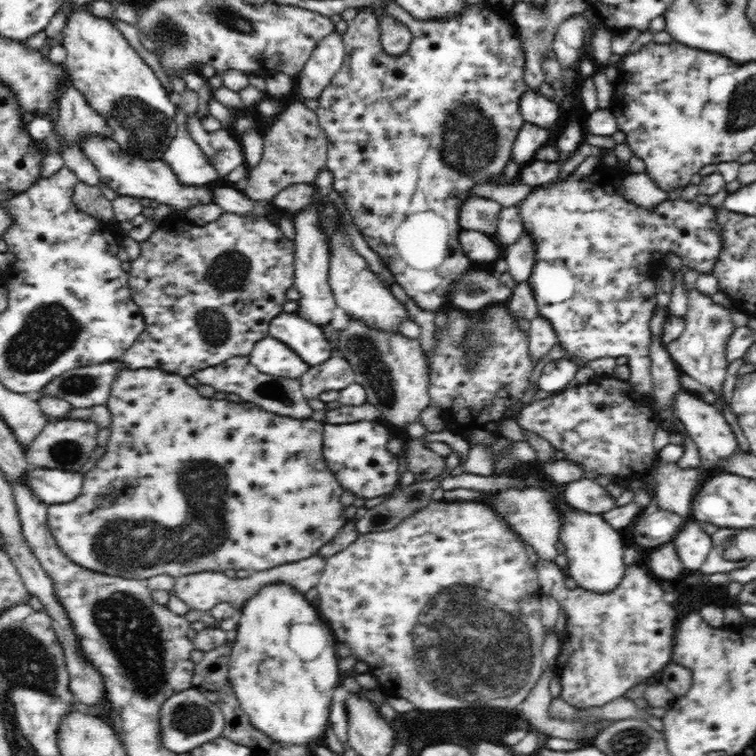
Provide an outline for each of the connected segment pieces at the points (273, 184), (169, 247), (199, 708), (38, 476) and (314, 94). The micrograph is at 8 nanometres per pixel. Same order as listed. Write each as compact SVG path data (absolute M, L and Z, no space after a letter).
M303 102L286 103L283 111L271 119L262 136L263 155L256 166L249 168L248 185L242 191L252 200L269 202L276 194L284 191L287 186L298 183L314 183L318 173L326 169L328 147L326 133L320 126L316 112L307 108Z
M225 212L217 220L198 226L193 224L190 219L181 217L176 220L171 229L159 226L148 236L148 240L144 240L139 245L141 248L140 256L131 261L131 268L127 273L129 274L132 300L139 306L147 325L133 346L124 352L122 362L127 369L139 370L149 367L187 378L193 376L198 370L219 366L230 358L236 356L249 357L255 344L270 336L268 324L278 314L283 313L284 302L287 300L286 291L294 284L294 242L286 238L277 224L272 223L266 217L260 217L260 215L256 217L256 215L238 215Z
M188 689L173 694L166 699L159 712L161 724L161 741L170 752L182 754L190 752L201 744L212 742L223 733L225 718L217 704L210 702L198 689Z
M28 468L24 483L34 496L48 505L73 501L84 486L80 472L69 472L56 468Z
M332 31L317 42L316 48L296 76L296 90L305 98L317 99L332 82L344 62L343 36Z

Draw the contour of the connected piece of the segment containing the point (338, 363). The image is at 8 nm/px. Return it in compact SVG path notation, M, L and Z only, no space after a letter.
M336 353L322 365L309 367L300 380L302 393L307 400L319 398L326 390L340 391L356 382L352 366Z

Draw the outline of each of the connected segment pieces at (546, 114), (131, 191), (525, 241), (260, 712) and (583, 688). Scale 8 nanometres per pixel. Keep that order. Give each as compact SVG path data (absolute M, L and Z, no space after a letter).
M526 90L520 98L520 112L525 122L550 130L560 114L558 103L550 101L538 90Z
M88 136L80 142L80 150L98 169L101 180L119 195L156 200L160 205L168 205L172 213L212 202L216 188L213 189L209 184L184 186L164 160L144 159L137 154L129 154L128 151L121 150L112 138Z
M526 231L522 232L514 244L505 248L502 258L506 260L507 271L516 284L527 281L535 264L534 245L530 241L530 235Z
M274 584L274 586L263 586L248 602L246 606L242 608L242 618L238 622L238 636L236 636L236 642L234 646L228 644L228 648L232 648L232 656L229 656L229 667L228 667L228 678L230 684L232 685L235 696L239 702L239 705L244 709L246 715L250 719L250 723L254 725L254 728L262 732L266 737L270 737L270 740L276 741L280 745L306 745L306 744L316 744L324 732L326 732L326 724L329 721L329 710L332 702L332 694L334 694L334 689L339 686L338 684L338 662L339 658L336 656L336 638L332 636L330 628L320 620L316 608L310 604L310 601L304 597L300 591L294 589L290 585Z
M537 558L535 569L538 570L543 594L553 596L568 614L565 635L562 637L563 648L555 667L562 683L560 696L570 706L580 709L604 706L622 697L632 686L642 684L650 678L658 678L666 664L671 662L677 612L673 606L664 603L662 596L667 589L656 585L648 570L637 564L630 565L616 589L609 593L595 593L582 587L566 588L564 581L568 575L556 563Z

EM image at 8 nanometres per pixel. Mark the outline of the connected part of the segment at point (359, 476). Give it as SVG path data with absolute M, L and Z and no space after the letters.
M362 420L350 424L328 424L323 426L323 457L329 467L331 474L338 479L343 491L350 491L358 498L358 503L370 498L376 498L386 494L391 494L395 486L399 483L397 456L392 454L387 448L390 434L383 425L377 422Z

